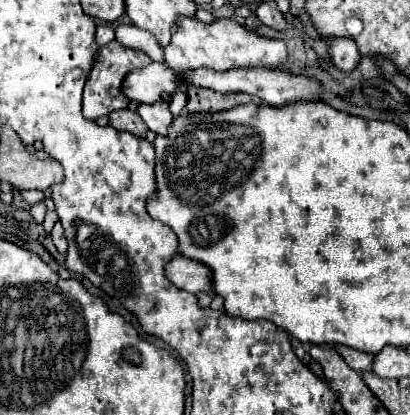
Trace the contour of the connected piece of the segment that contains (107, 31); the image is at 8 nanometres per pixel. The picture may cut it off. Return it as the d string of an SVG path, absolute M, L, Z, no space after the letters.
M109 24L99 26L99 28L97 28L97 36L95 36L95 40L97 40L97 44L99 44L99 46L109 44L111 40L115 40L115 28L113 28L113 26L109 26Z

